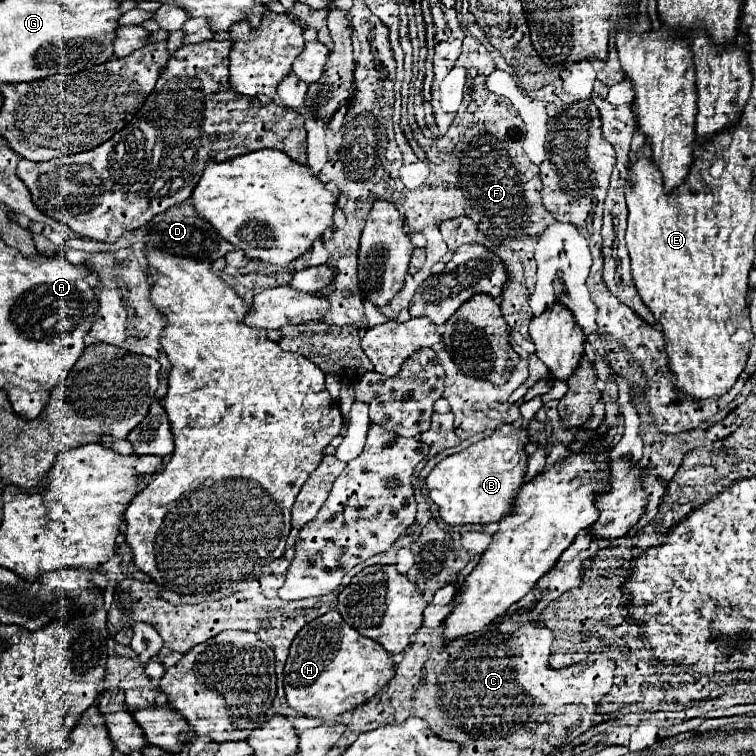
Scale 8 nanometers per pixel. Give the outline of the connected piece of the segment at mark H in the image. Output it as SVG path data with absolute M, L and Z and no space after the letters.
M334 609L302 627L292 641L284 667L284 689L292 709L306 717L332 721L336 715L374 697L392 677L394 661L384 647L354 631Z

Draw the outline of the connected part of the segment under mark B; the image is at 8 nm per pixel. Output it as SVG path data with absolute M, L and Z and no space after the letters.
M512 425L498 427L490 437L470 445L468 449L444 457L426 477L426 487L430 499L438 505L440 517L448 525L466 525L466 523L492 523L500 521L504 515L510 513L510 499L516 495L516 489L522 485L522 477L526 473L526 451L524 445L528 443L528 431L516 429Z

